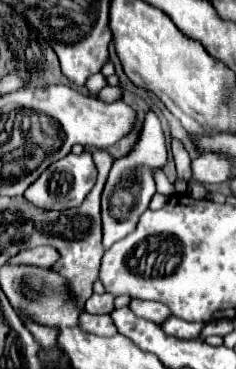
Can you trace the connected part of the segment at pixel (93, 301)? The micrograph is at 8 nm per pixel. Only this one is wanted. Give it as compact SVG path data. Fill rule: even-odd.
M92 294L86 300L86 310L92 314L110 314L114 310L114 298L112 294Z

